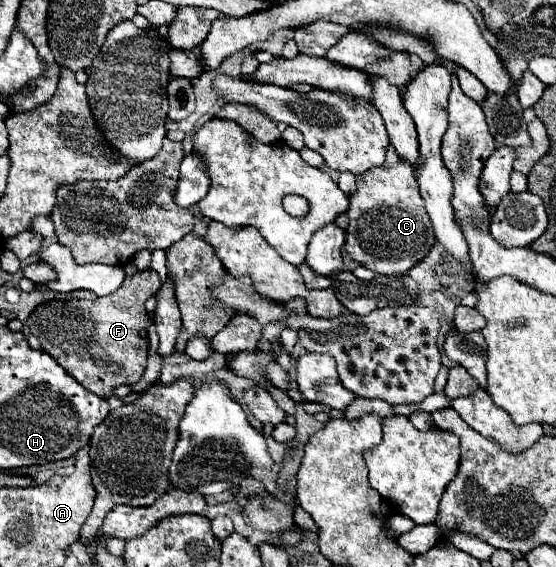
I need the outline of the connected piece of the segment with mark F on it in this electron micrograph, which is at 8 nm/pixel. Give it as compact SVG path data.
M137 271L127 275L123 285L105 297L97 299L67 299L39 305L27 325L47 351L73 379L87 391L101 397L113 397L119 385L137 383L147 367L147 311L145 301L161 287L157 271Z

